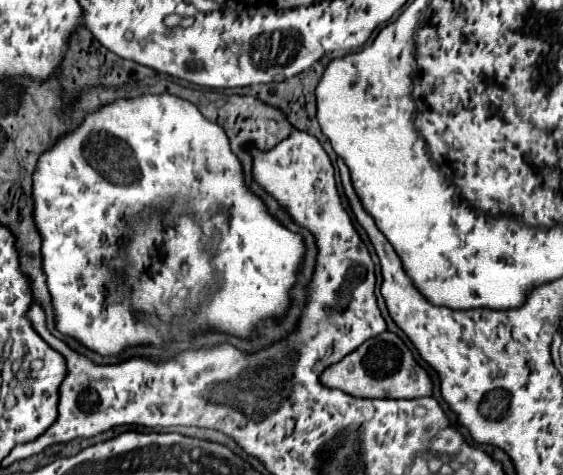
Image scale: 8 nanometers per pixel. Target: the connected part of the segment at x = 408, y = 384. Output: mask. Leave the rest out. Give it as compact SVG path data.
M382 332L380 336L366 340L344 360L326 368L322 384L340 388L358 398L424 398L432 396L434 388L430 374L416 362L412 346L406 346L394 332Z

